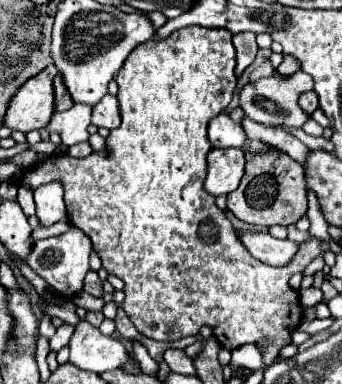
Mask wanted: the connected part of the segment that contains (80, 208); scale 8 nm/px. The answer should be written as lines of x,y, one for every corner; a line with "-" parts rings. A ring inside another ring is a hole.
185,27
185,29
177,29
173,31
167,39
163,41
149,41
143,43
141,47
137,47
137,51
133,51
133,55
129,55
129,59
125,61
125,67
121,67
121,71
117,73
115,81
119,85
119,107
121,107
121,125
117,129
113,129
107,135
107,143
99,153
91,153
85,159
75,159
69,153
53,153
41,161
37,161
31,169
23,171
21,177
17,179
17,185
29,187
31,191
35,191
41,185
47,185
51,181
57,181
63,185
63,199
65,199
65,207
67,207
67,219
69,223
73,223
75,227
79,227
81,231
85,231
85,235
91,239
93,251
101,257
101,263
105,267
105,271
109,275
115,275
119,279
123,279
125,283
125,301
123,301
123,309
127,313
127,317
133,321
133,325
137,327
139,333
143,333
149,339
157,339
157,341
177,341
181,337
187,335
197,335
199,327
209,325
215,339
221,343
223,349
233,351
245,343
255,343
259,345
261,341
267,341
265,349
263,349
263,365
269,367
277,361
281,349
285,345
291,343
291,335
293,331
299,327
299,323
303,321
303,307
299,307
299,293
293,291
289,287
289,279
293,273
299,273
307,267
307,261
313,261
319,253
321,253
321,241
311,237
311,241
303,243
299,247
299,253
293,257
293,261
285,267
271,267
271,265
263,265
259,263
255,257
251,257
251,253
247,251
247,247
239,241
239,237
235,235
235,229
229,221
229,217
225,215
225,211
221,211
215,205
215,197
209,195
203,187
205,181
205,171
207,171
207,153
211,151
211,143
207,139
207,125
209,121
219,115
221,111
225,111
225,107
231,103
233,97
233,89
235,89
235,47
231,43
229,31
221,31
221,29
205,29
205,27

